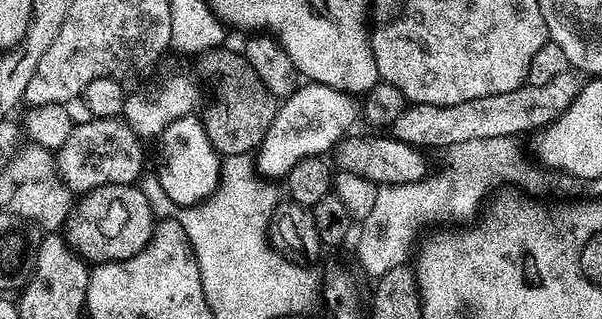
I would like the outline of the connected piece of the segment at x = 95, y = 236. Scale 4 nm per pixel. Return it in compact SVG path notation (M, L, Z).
M130 183L102 185L75 204L66 224L66 238L81 259L92 265L117 263L134 257L152 240L152 203L138 188Z

